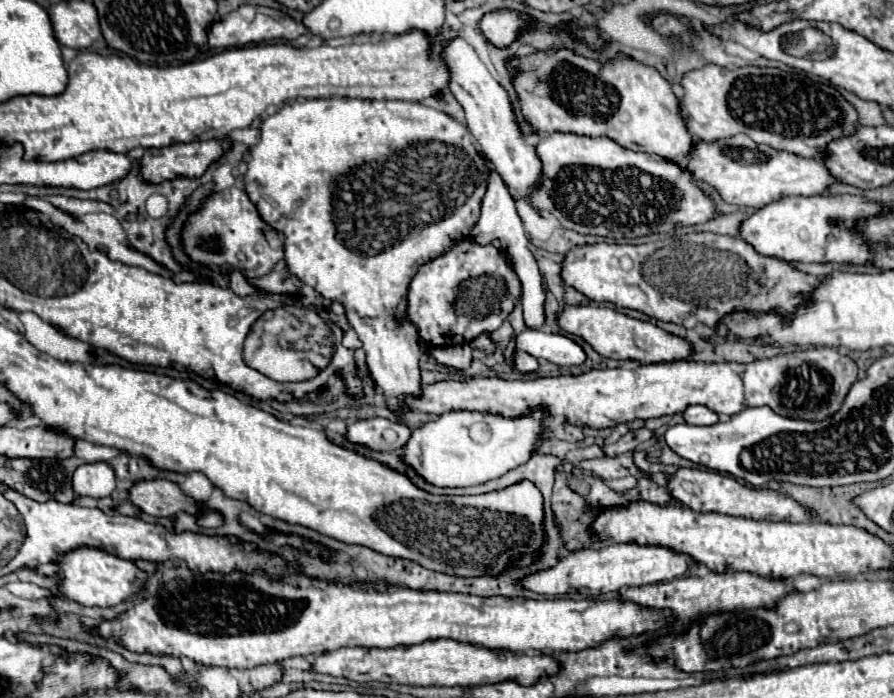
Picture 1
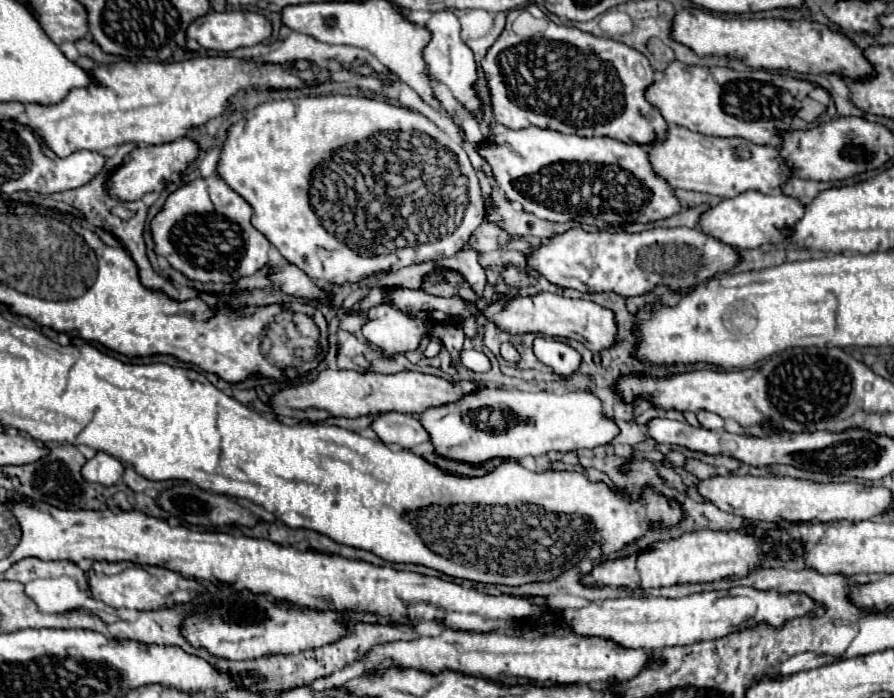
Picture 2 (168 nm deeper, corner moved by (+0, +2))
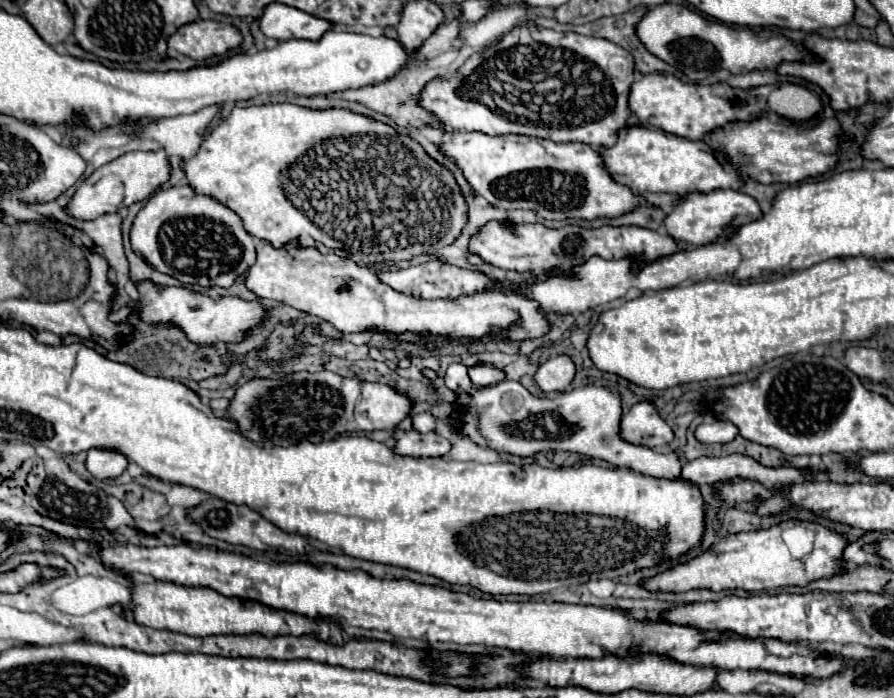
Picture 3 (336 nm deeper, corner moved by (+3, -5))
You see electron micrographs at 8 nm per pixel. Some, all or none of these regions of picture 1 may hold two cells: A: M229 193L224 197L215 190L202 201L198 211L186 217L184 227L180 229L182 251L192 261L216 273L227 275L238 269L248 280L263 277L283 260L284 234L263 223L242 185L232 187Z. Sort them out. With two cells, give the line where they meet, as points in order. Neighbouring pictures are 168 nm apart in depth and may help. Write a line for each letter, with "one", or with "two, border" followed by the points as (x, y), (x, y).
A: one

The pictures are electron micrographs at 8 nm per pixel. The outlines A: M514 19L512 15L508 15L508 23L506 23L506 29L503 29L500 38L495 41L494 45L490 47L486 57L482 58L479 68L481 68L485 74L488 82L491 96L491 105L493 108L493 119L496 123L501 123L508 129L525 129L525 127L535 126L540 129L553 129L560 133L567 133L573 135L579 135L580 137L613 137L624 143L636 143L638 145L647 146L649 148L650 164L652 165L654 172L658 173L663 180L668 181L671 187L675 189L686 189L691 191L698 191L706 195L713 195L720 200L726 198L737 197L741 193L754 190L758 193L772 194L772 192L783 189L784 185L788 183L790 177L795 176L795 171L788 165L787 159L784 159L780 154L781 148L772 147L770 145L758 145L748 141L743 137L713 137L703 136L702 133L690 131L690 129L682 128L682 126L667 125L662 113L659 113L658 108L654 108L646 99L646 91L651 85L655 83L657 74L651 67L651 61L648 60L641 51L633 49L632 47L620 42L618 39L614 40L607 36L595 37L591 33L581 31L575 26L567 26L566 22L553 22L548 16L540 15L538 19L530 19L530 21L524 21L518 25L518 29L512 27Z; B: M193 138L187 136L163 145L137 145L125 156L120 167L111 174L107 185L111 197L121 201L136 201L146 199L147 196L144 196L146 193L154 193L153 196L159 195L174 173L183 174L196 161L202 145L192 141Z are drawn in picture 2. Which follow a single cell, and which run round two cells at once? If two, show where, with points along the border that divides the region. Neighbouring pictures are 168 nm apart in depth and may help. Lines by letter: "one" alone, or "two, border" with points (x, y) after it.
A: two, border (669, 126), (666, 131), (666, 138), (662, 141), (653, 142), (648, 147)
B: one

